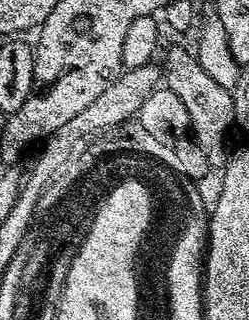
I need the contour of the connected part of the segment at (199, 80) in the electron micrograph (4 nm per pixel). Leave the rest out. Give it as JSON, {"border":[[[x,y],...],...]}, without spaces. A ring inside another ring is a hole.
{"border":[[[170,47],[166,51],[166,71],[164,67],[164,86],[180,101],[188,111],[190,133],[192,141],[200,147],[200,151],[207,158],[209,166],[221,168],[227,162],[226,130],[233,128],[233,97],[231,88],[224,85],[216,85],[208,73],[198,63],[197,54],[193,50],[185,51],[182,47]]]}

